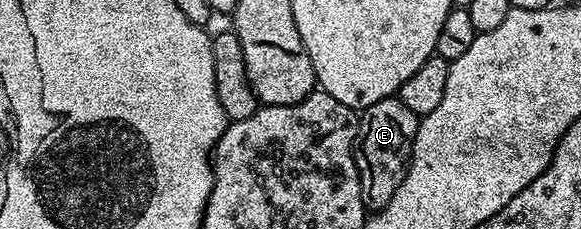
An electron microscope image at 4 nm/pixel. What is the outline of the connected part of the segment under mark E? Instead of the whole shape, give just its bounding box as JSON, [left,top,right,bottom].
[355,96,420,212]

